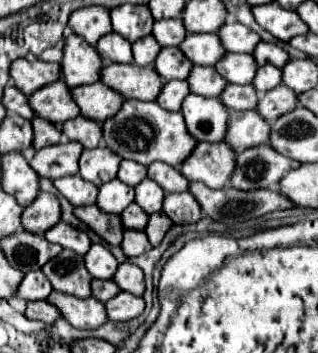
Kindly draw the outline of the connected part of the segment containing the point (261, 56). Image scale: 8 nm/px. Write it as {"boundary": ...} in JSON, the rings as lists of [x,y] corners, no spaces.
{"boundary":[[[259,41],[257,43],[257,49],[253,49],[253,57],[255,57],[255,61],[257,61],[257,65],[267,65],[267,63],[271,63],[271,65],[275,65],[275,67],[283,67],[285,63],[287,63],[287,59],[289,59],[289,55],[279,47],[279,45],[275,45],[275,43],[263,43],[263,41]]]}

